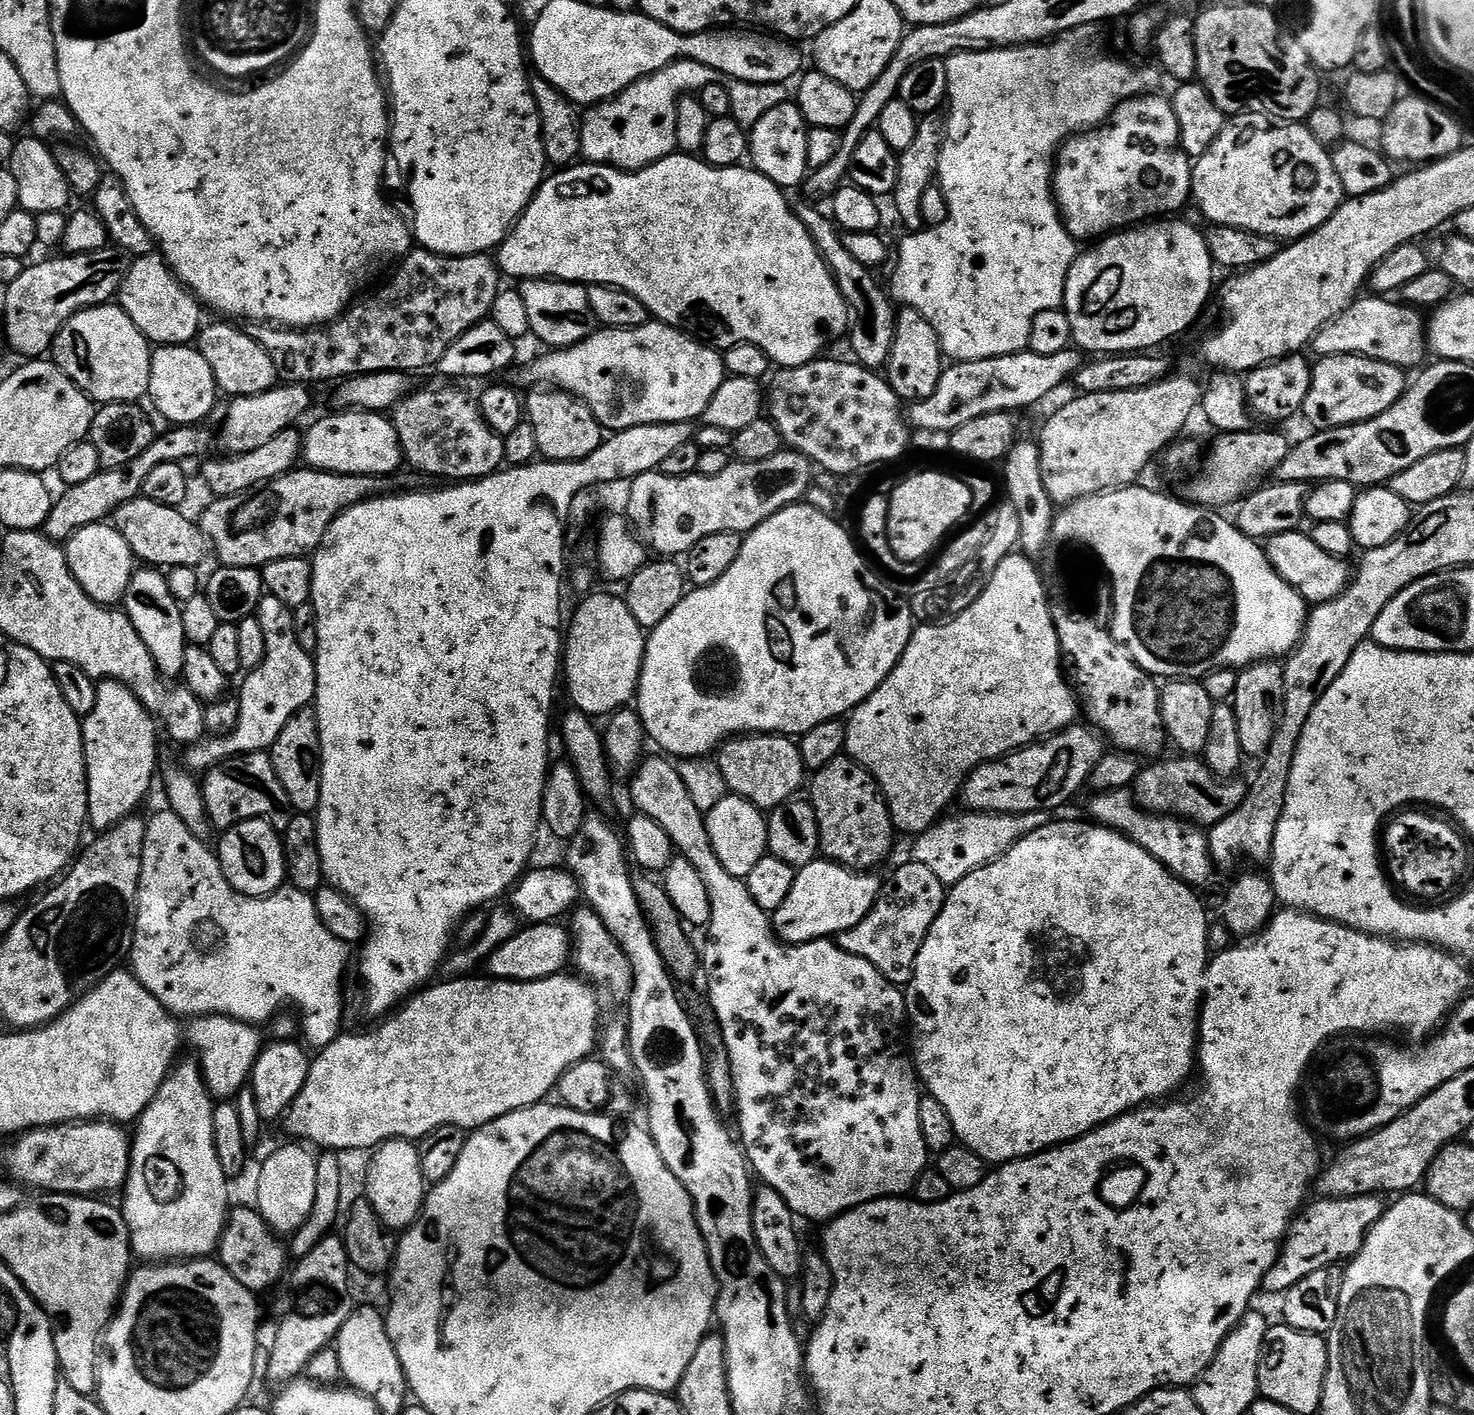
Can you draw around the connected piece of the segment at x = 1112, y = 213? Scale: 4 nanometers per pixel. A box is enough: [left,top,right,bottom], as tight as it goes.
[1052,96,1192,242]

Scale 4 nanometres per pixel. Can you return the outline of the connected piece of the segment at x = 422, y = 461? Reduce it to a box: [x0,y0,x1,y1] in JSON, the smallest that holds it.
[390,388,505,482]

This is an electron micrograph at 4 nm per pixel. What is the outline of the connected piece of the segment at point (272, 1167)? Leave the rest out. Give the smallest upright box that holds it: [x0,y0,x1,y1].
[254,1143,318,1234]

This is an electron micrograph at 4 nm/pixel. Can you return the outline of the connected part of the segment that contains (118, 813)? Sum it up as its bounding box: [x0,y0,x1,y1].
[82,680,158,834]

